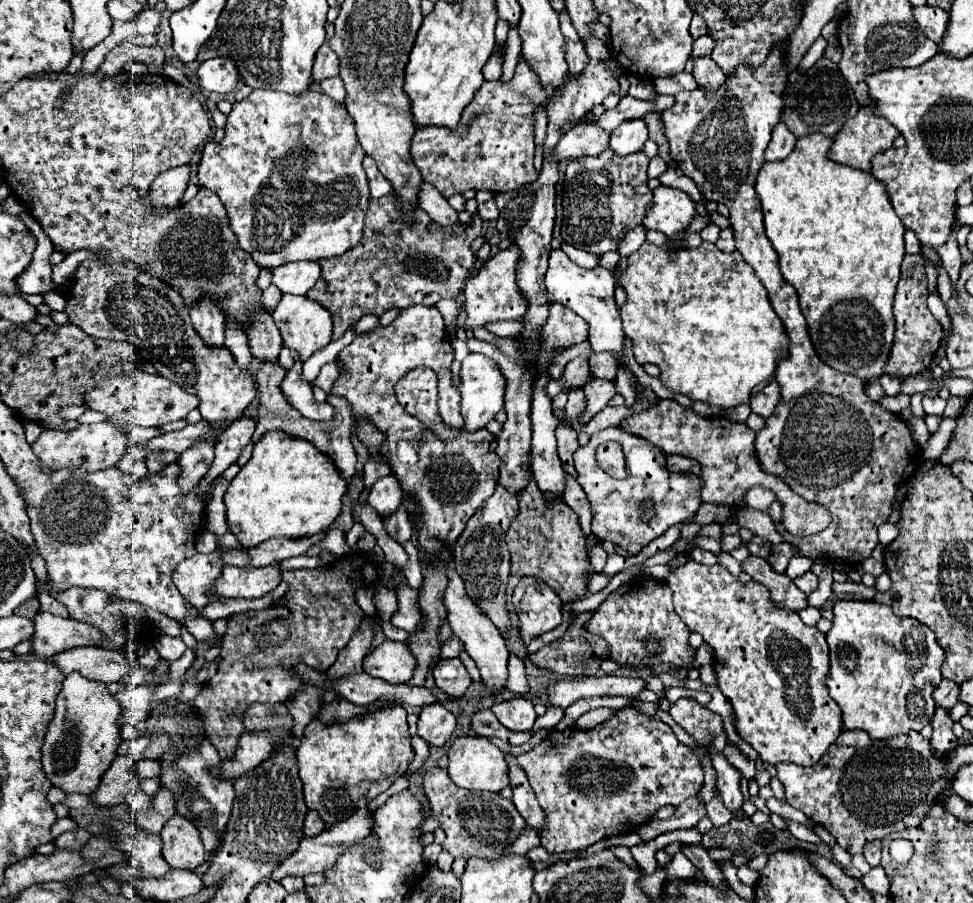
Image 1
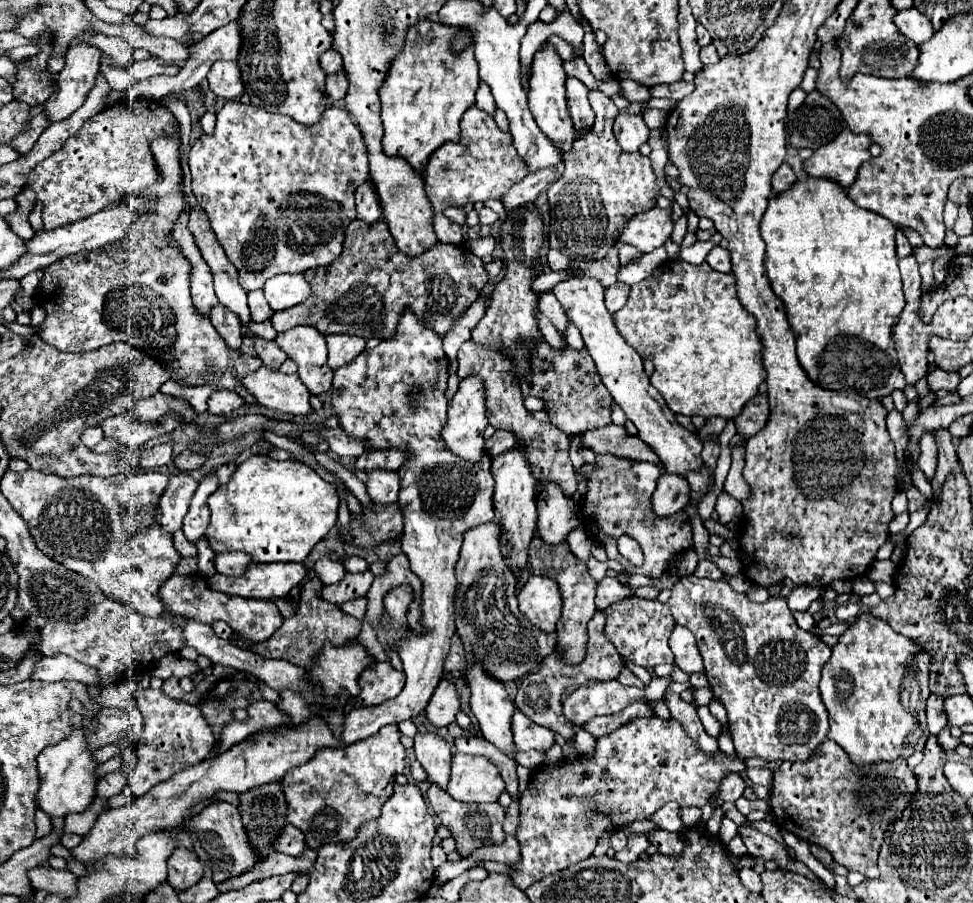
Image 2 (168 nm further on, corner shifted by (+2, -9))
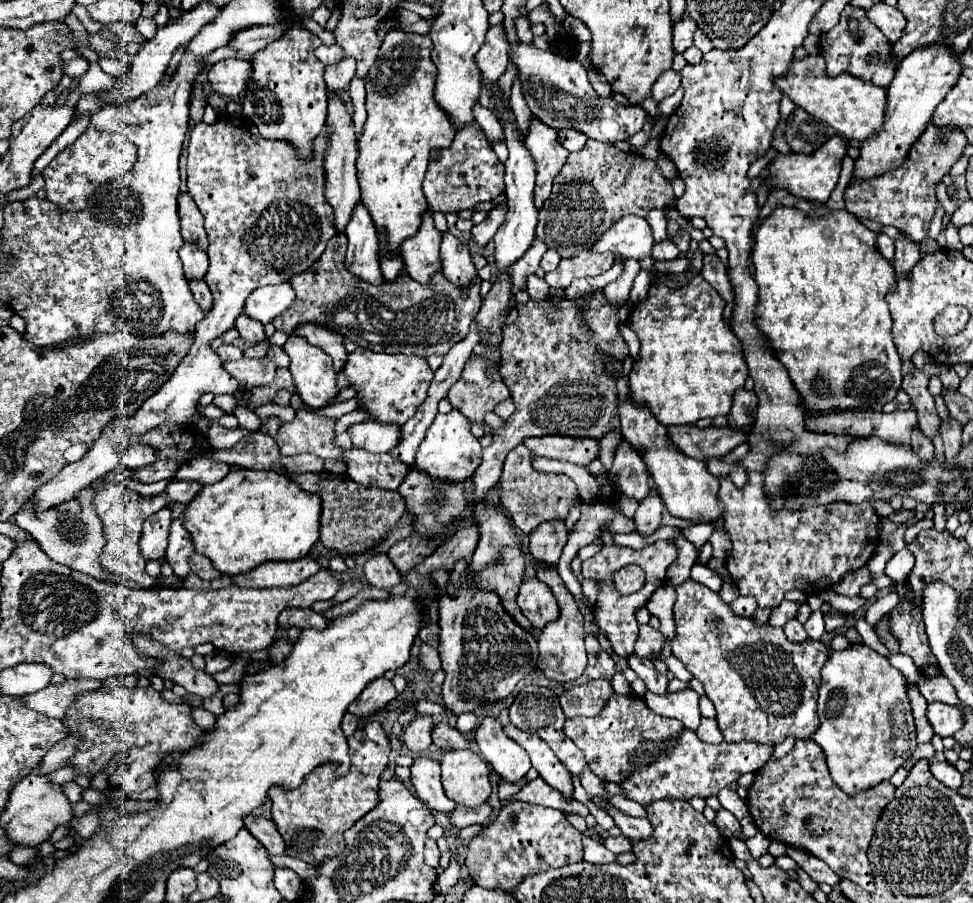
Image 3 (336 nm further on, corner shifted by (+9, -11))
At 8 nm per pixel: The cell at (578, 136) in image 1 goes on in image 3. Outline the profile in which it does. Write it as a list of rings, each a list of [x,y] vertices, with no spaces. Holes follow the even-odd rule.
[[[498,204],[490,214],[488,214],[488,218],[482,222],[482,224],[476,224],[472,230],[470,230],[470,242],[472,244],[476,244],[476,246],[486,246],[490,240],[492,240],[492,236],[496,234],[496,230],[500,228],[500,224],[502,224],[502,220],[504,220],[504,216],[506,216],[506,210],[508,210],[508,206],[506,204]]]

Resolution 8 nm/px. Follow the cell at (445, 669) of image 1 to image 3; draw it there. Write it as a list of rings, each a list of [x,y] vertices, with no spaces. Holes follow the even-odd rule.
[[[418,716],[416,720],[412,720],[408,724],[408,728],[404,730],[402,734],[402,740],[406,744],[406,748],[410,752],[424,752],[432,746],[432,738],[430,738],[430,732],[432,732],[432,720],[430,716]]]

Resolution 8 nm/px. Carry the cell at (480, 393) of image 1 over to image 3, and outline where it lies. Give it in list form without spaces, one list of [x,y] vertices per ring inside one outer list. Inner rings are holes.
[[[452,410],[450,414],[438,414],[432,422],[432,428],[428,428],[428,436],[424,436],[424,444],[420,444],[420,452],[416,452],[416,470],[428,472],[428,476],[434,476],[444,482],[464,482],[472,478],[476,468],[482,460],[482,446],[478,438],[470,432],[470,422],[466,416],[462,416],[458,410]]]

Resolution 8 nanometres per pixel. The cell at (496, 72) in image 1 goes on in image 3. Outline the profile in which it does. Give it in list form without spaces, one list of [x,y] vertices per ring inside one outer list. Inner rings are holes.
[[[476,104],[476,106],[474,106],[474,118],[476,118],[476,122],[480,124],[480,128],[482,128],[482,132],[484,132],[486,140],[488,140],[490,144],[504,142],[504,128],[502,128],[502,124],[496,120],[496,116],[492,116],[490,110],[486,110],[486,108],[482,108],[480,104]]]

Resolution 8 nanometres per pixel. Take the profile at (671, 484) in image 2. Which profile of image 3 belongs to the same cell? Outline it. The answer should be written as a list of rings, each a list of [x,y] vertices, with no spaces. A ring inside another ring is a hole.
[[[650,492],[650,496],[644,498],[636,510],[636,516],[634,516],[636,532],[640,536],[650,536],[652,532],[656,532],[662,526],[662,510],[664,510],[662,498]]]

